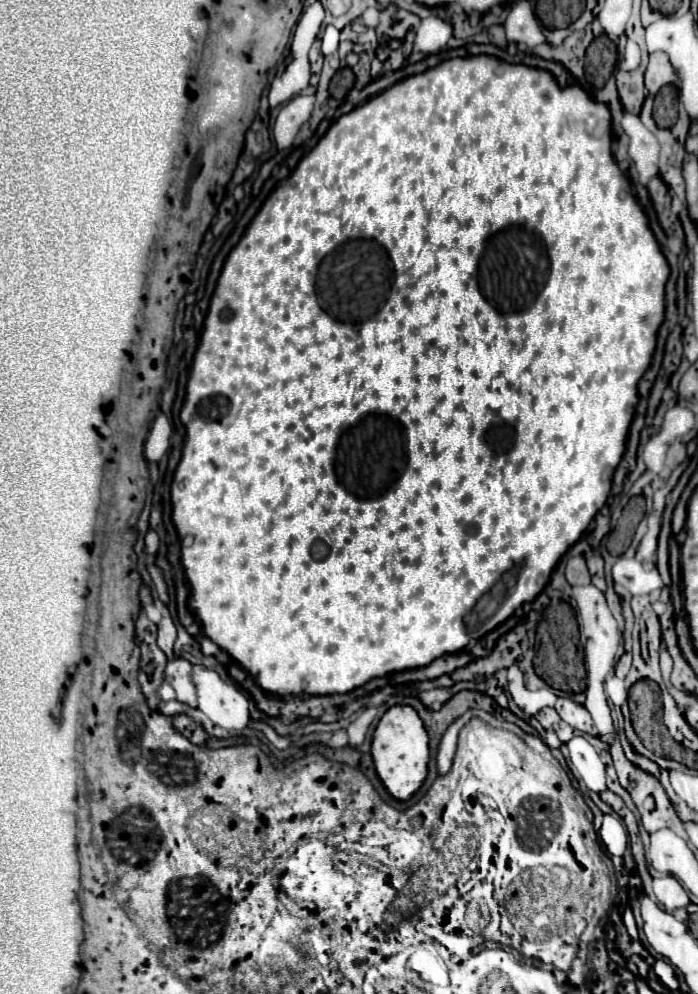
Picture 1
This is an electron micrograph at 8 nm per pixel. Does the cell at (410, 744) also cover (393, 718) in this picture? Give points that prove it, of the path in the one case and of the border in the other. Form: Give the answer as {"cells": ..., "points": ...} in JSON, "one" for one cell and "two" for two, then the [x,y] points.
{"cells":"one","points":[[405,727]]}

